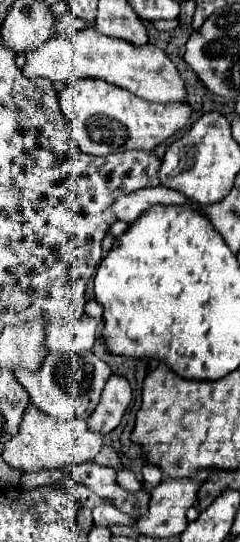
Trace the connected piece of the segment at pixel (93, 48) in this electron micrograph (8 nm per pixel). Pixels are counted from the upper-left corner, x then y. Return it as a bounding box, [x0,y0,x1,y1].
[22,29,186,103]

